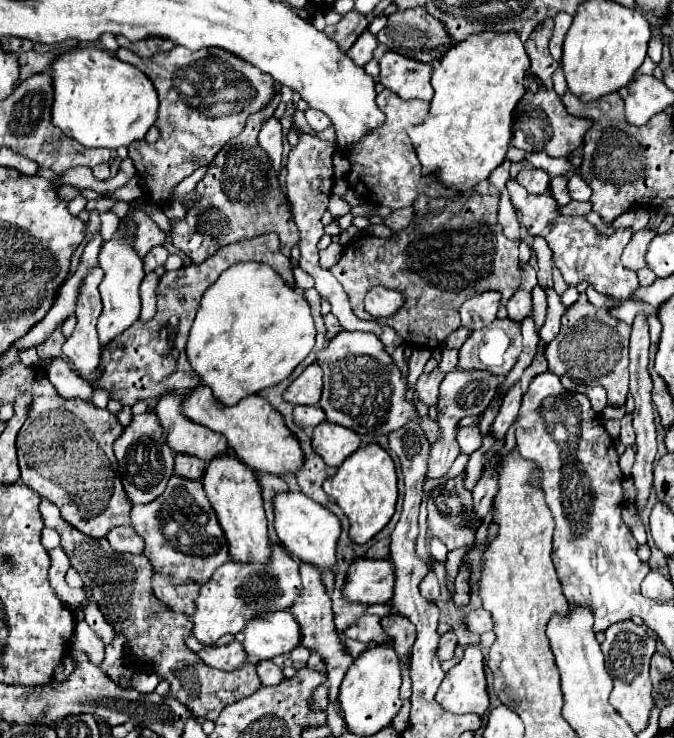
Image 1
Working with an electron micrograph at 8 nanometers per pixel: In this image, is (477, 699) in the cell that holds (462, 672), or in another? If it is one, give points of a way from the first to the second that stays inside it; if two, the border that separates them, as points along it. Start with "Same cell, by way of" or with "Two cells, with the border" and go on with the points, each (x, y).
Same cell, by way of (464, 686)

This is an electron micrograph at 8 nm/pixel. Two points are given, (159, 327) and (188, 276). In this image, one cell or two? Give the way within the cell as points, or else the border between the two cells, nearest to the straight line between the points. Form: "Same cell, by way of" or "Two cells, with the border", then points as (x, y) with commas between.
Same cell, by way of (171, 299)

